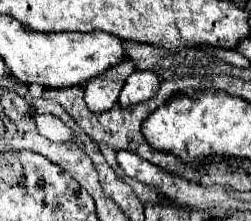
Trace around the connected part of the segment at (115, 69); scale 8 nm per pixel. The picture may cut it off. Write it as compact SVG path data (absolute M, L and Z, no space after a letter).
M125 60L119 62L115 66L111 66L109 70L105 70L101 76L89 80L89 84L85 86L85 102L87 108L95 114L107 112L117 104L119 92L127 80L129 74L135 72L133 62Z

